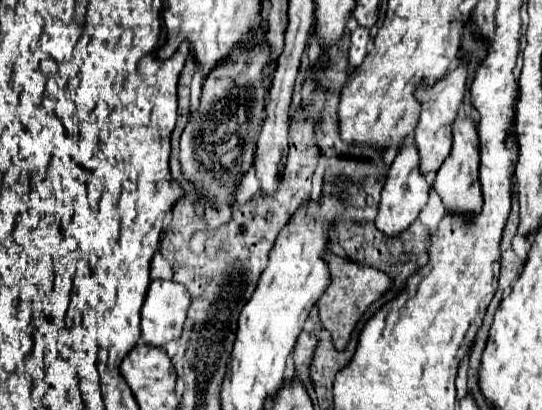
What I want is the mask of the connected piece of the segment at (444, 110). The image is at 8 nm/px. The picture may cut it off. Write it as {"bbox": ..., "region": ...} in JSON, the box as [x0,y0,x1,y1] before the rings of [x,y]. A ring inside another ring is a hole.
{"bbox":[415,63,467,175],"region":[[[459,63],[457,69],[447,73],[441,81],[437,81],[437,85],[433,85],[429,89],[419,87],[417,93],[415,93],[417,101],[421,103],[419,123],[415,127],[415,145],[417,145],[417,151],[419,151],[419,171],[423,175],[427,175],[431,171],[437,171],[449,155],[449,149],[451,149],[449,123],[453,123],[455,117],[457,117],[457,109],[459,109],[461,99],[465,95],[465,83],[467,83],[467,67],[463,63]]]}

